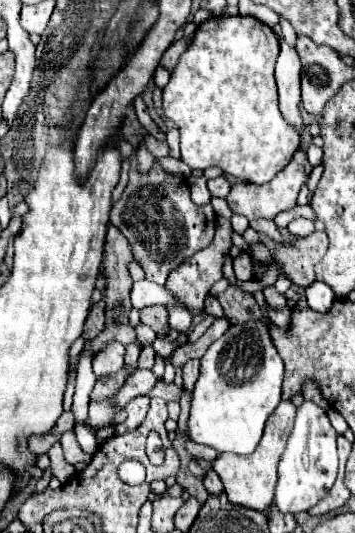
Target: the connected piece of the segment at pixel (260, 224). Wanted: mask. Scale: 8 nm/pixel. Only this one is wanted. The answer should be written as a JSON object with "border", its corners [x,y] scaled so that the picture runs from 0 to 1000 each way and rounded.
{"border":[[[727,411],[701,418],[704,426],[724,435],[744,435],[761,447],[786,456],[814,456],[817,450],[797,447],[769,413]]]}

